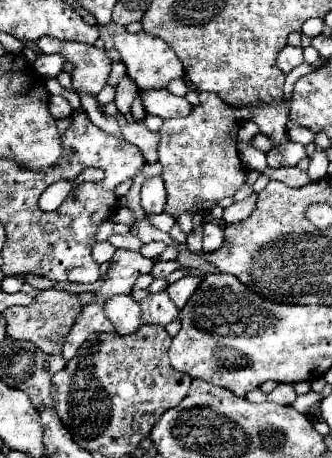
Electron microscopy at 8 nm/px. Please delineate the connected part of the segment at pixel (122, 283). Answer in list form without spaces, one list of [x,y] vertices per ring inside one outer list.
[[[116,249],[112,261],[110,261],[110,269],[108,269],[108,281],[104,281],[102,289],[96,293],[98,299],[110,299],[110,295],[118,295],[118,293],[130,293],[134,281],[144,275],[150,273],[154,261],[142,257],[138,251],[130,251],[130,249]]]

